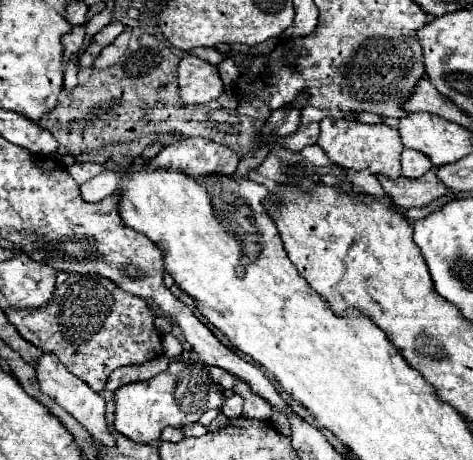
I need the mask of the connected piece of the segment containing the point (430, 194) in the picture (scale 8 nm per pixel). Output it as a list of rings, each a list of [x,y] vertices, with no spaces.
[[[430,168],[422,178],[400,176],[396,180],[388,180],[386,176],[380,174],[376,178],[380,180],[384,192],[392,196],[392,200],[404,210],[412,206],[426,206],[428,202],[446,194],[446,186],[436,176],[436,168]]]

